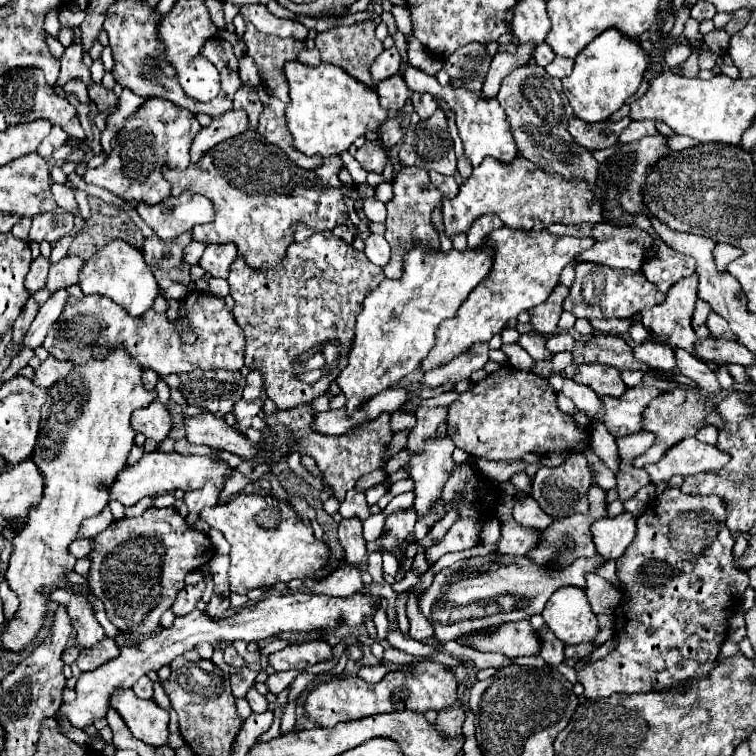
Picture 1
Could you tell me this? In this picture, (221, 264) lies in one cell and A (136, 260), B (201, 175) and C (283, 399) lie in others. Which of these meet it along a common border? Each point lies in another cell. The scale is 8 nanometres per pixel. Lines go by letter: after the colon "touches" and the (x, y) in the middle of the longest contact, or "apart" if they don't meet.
A: apart
B: touches (226, 243)
C: touches (229, 267)

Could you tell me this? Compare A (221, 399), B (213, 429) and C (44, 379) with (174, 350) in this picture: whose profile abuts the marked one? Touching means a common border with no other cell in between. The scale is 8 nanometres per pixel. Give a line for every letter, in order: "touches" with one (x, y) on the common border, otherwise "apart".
A: touches (209, 369)
B: apart
C: touches (63, 359)

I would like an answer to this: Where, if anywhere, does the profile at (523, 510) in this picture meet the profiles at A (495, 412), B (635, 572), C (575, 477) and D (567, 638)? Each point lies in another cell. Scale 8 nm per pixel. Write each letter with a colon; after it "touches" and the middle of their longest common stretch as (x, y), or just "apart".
A: apart
B: apart
C: touches (541, 508)
D: apart

